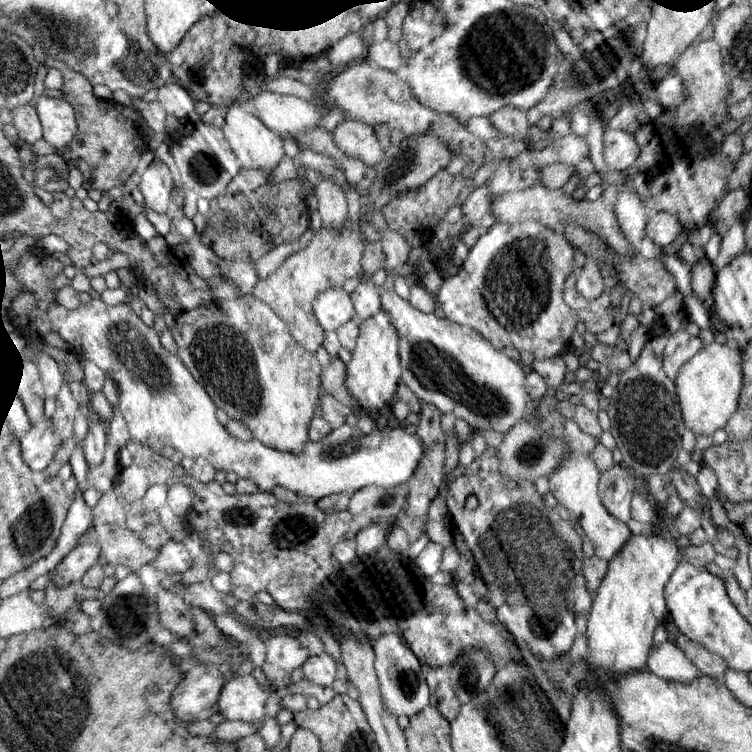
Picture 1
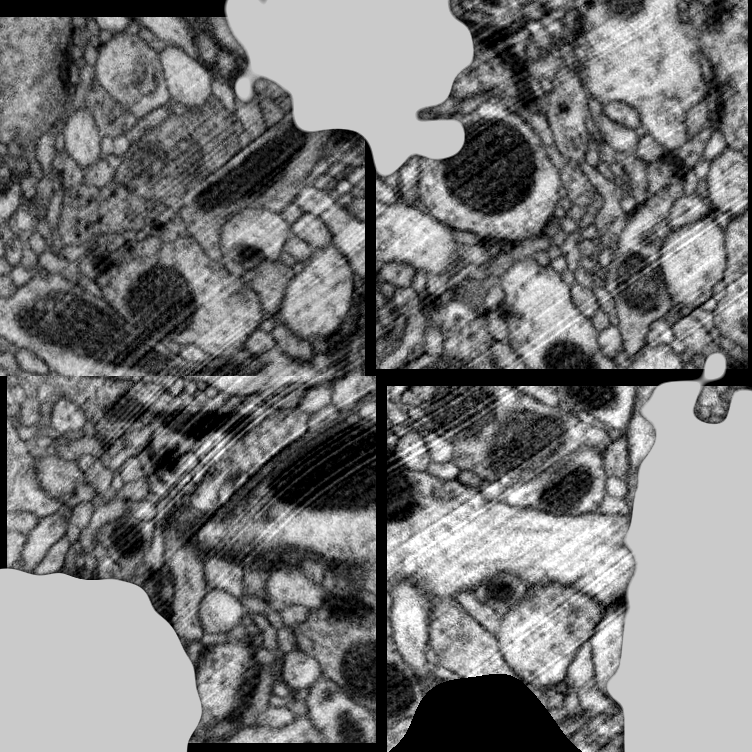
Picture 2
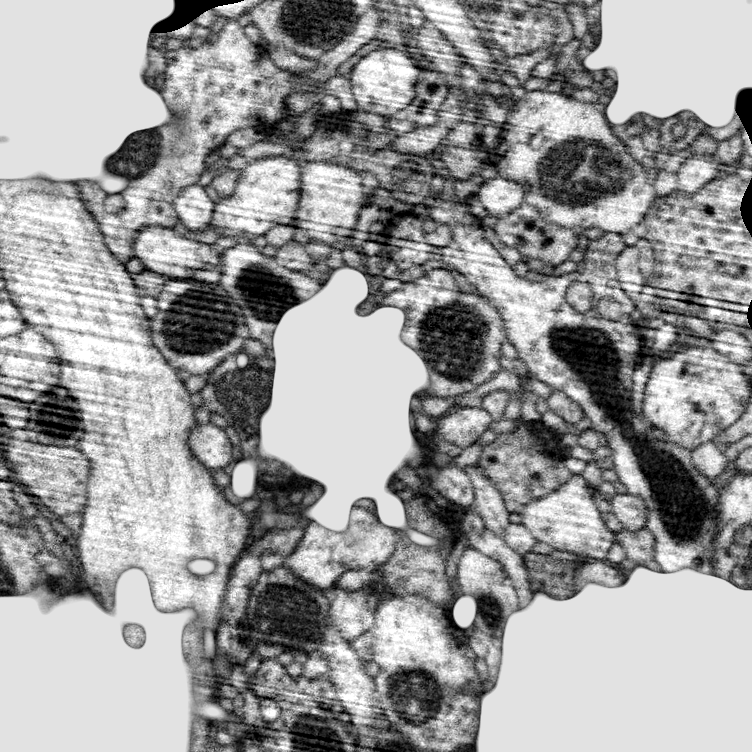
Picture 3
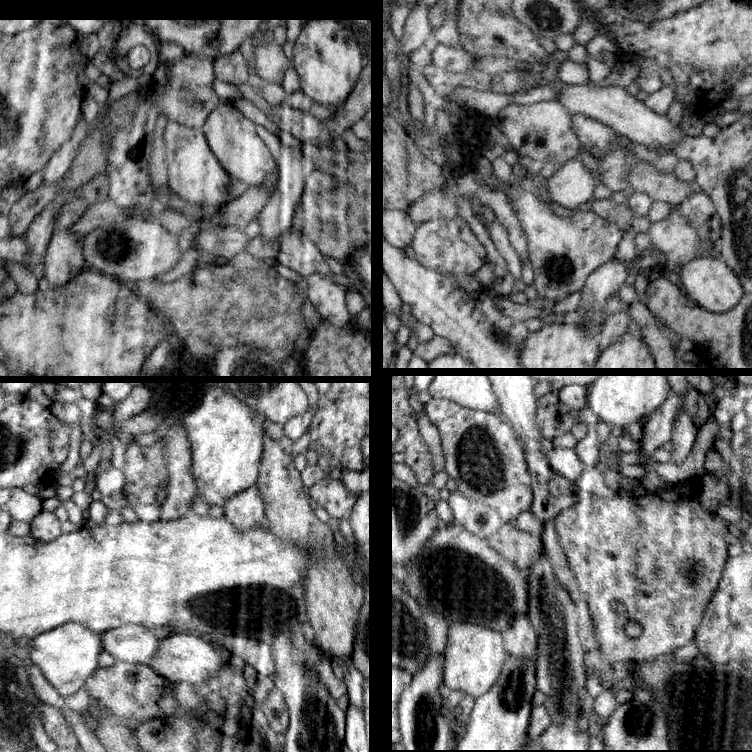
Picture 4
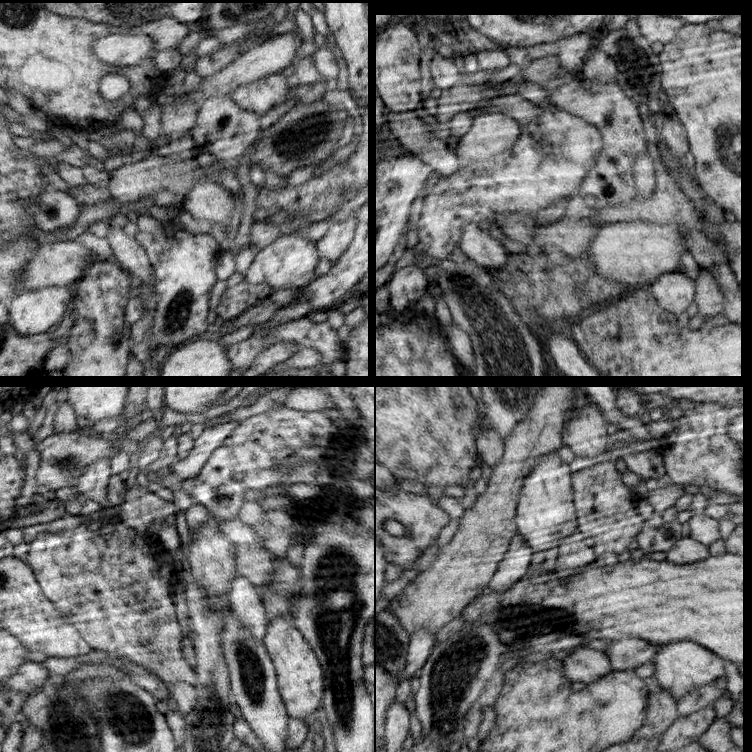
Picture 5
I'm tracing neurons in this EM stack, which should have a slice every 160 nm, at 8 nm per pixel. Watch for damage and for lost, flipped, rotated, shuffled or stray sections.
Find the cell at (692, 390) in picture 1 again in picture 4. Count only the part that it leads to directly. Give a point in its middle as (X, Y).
(557, 352)

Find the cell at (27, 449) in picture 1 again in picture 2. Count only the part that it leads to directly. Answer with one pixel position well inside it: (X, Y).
(233, 435)

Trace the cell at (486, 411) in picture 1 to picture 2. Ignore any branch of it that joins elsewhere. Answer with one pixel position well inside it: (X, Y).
(398, 232)

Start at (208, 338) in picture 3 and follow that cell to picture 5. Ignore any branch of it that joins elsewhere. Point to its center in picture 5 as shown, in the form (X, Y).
(263, 438)

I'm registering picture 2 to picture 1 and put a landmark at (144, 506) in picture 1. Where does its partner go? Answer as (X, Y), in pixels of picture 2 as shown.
(127, 434)

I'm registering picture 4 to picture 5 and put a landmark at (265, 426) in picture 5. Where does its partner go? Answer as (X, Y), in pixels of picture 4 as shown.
(463, 415)

